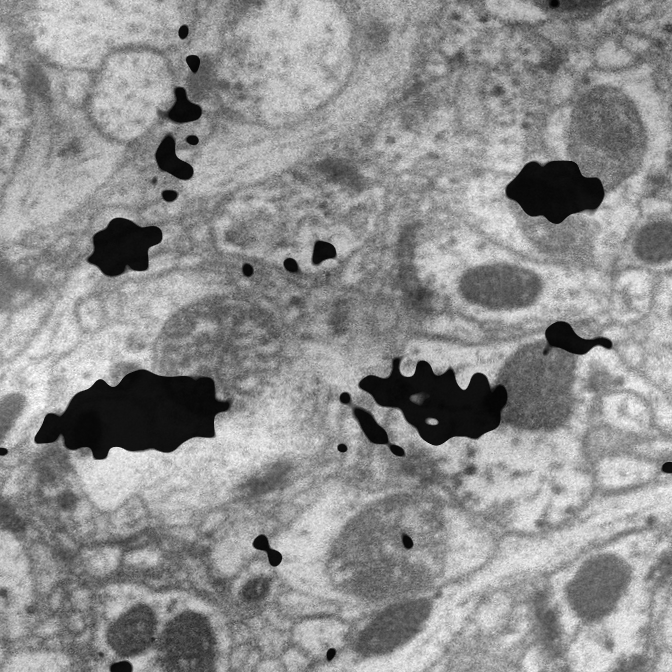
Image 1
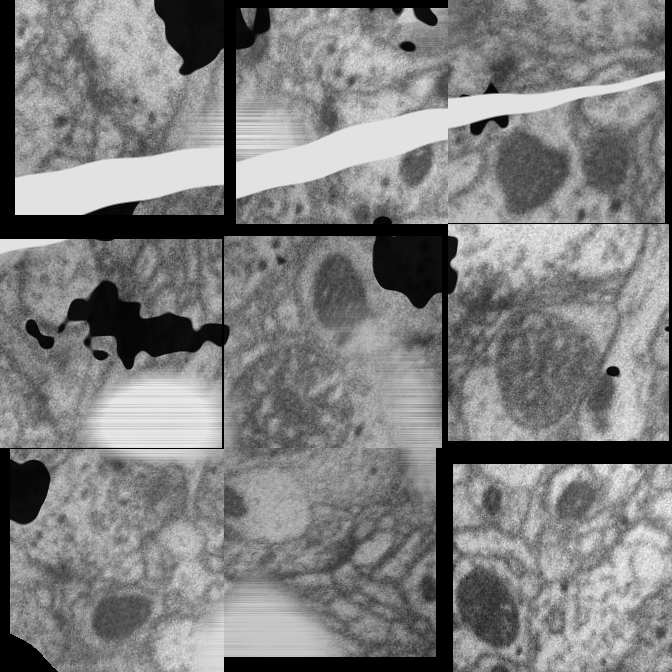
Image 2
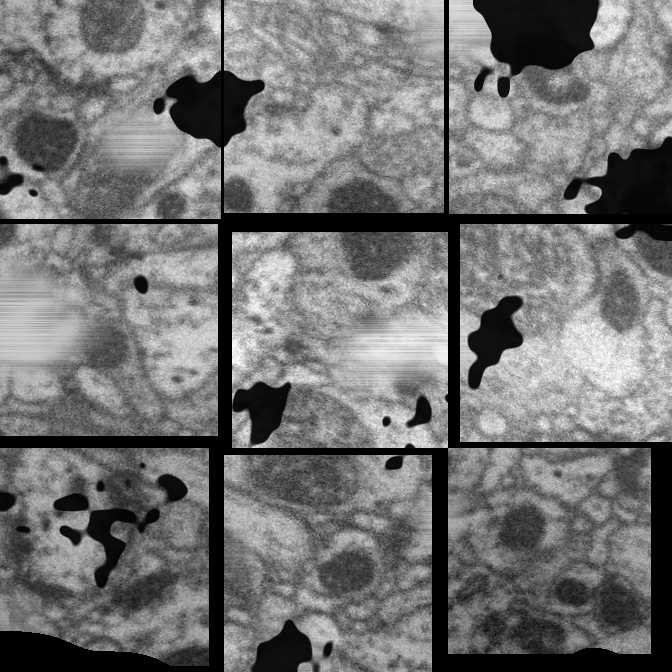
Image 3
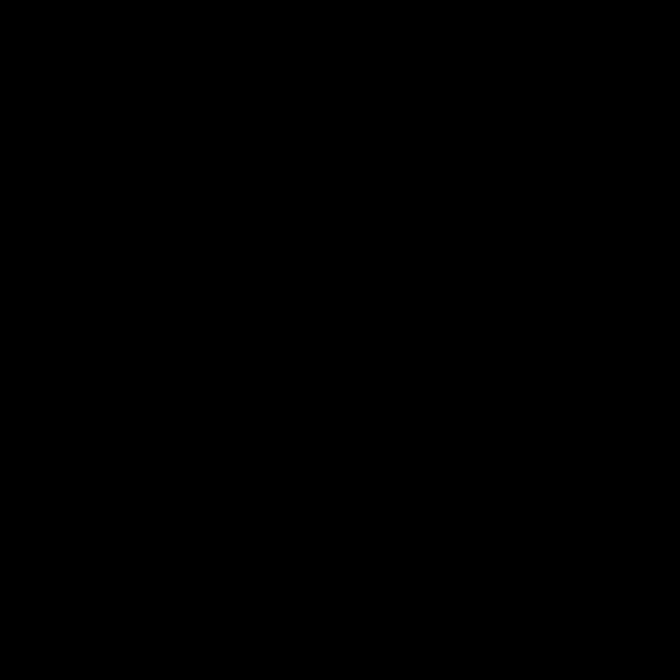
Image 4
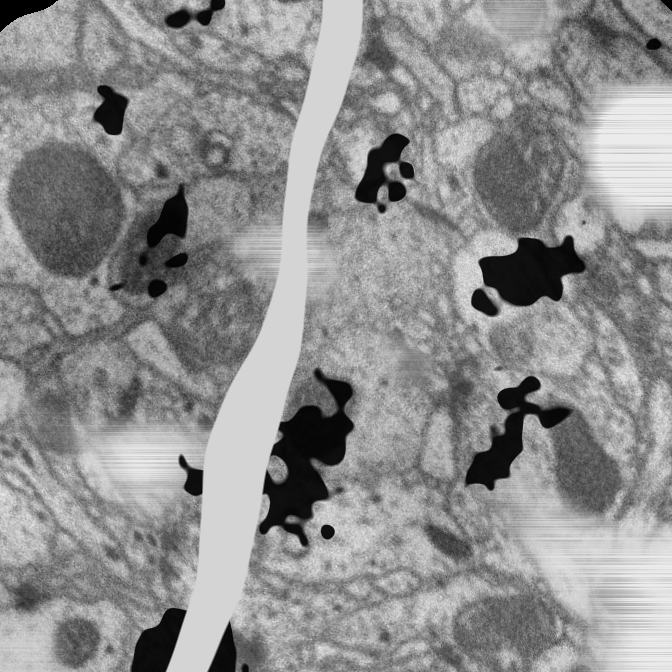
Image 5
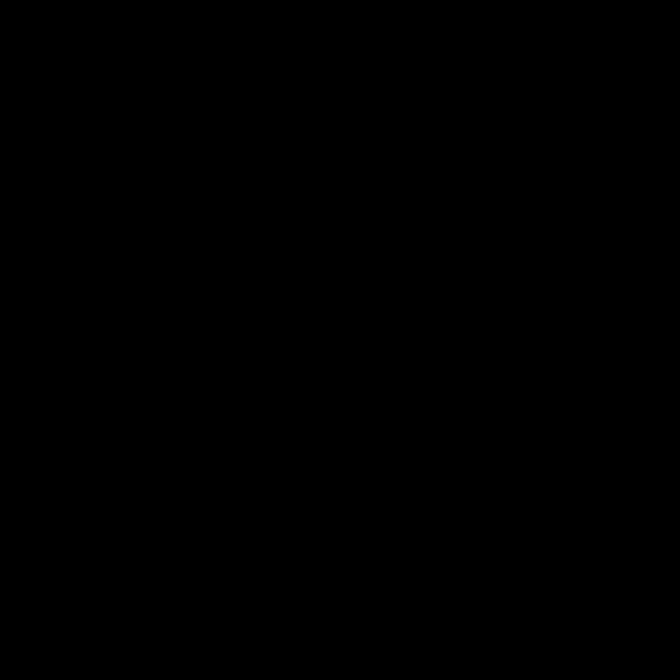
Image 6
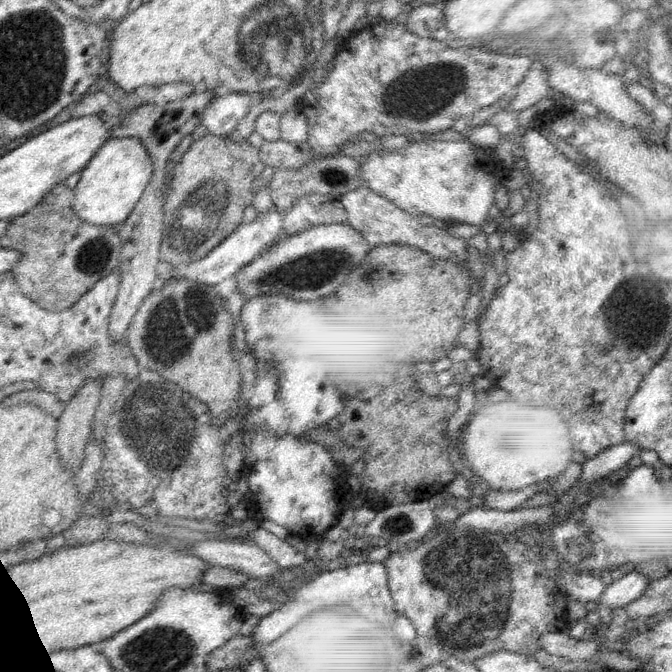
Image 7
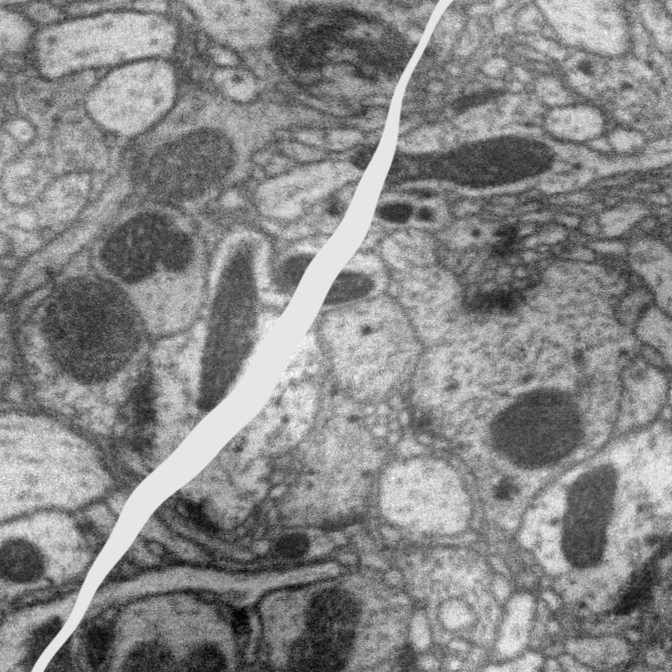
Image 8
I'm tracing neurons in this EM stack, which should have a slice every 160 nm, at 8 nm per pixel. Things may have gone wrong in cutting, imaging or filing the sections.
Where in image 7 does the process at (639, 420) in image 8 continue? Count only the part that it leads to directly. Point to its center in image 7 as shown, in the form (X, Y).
(666, 259)

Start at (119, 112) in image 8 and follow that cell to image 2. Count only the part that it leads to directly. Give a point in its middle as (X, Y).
(62, 287)

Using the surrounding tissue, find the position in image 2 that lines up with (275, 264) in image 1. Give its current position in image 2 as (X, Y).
(264, 306)

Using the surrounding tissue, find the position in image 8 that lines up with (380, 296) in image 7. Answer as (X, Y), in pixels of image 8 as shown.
(353, 330)

